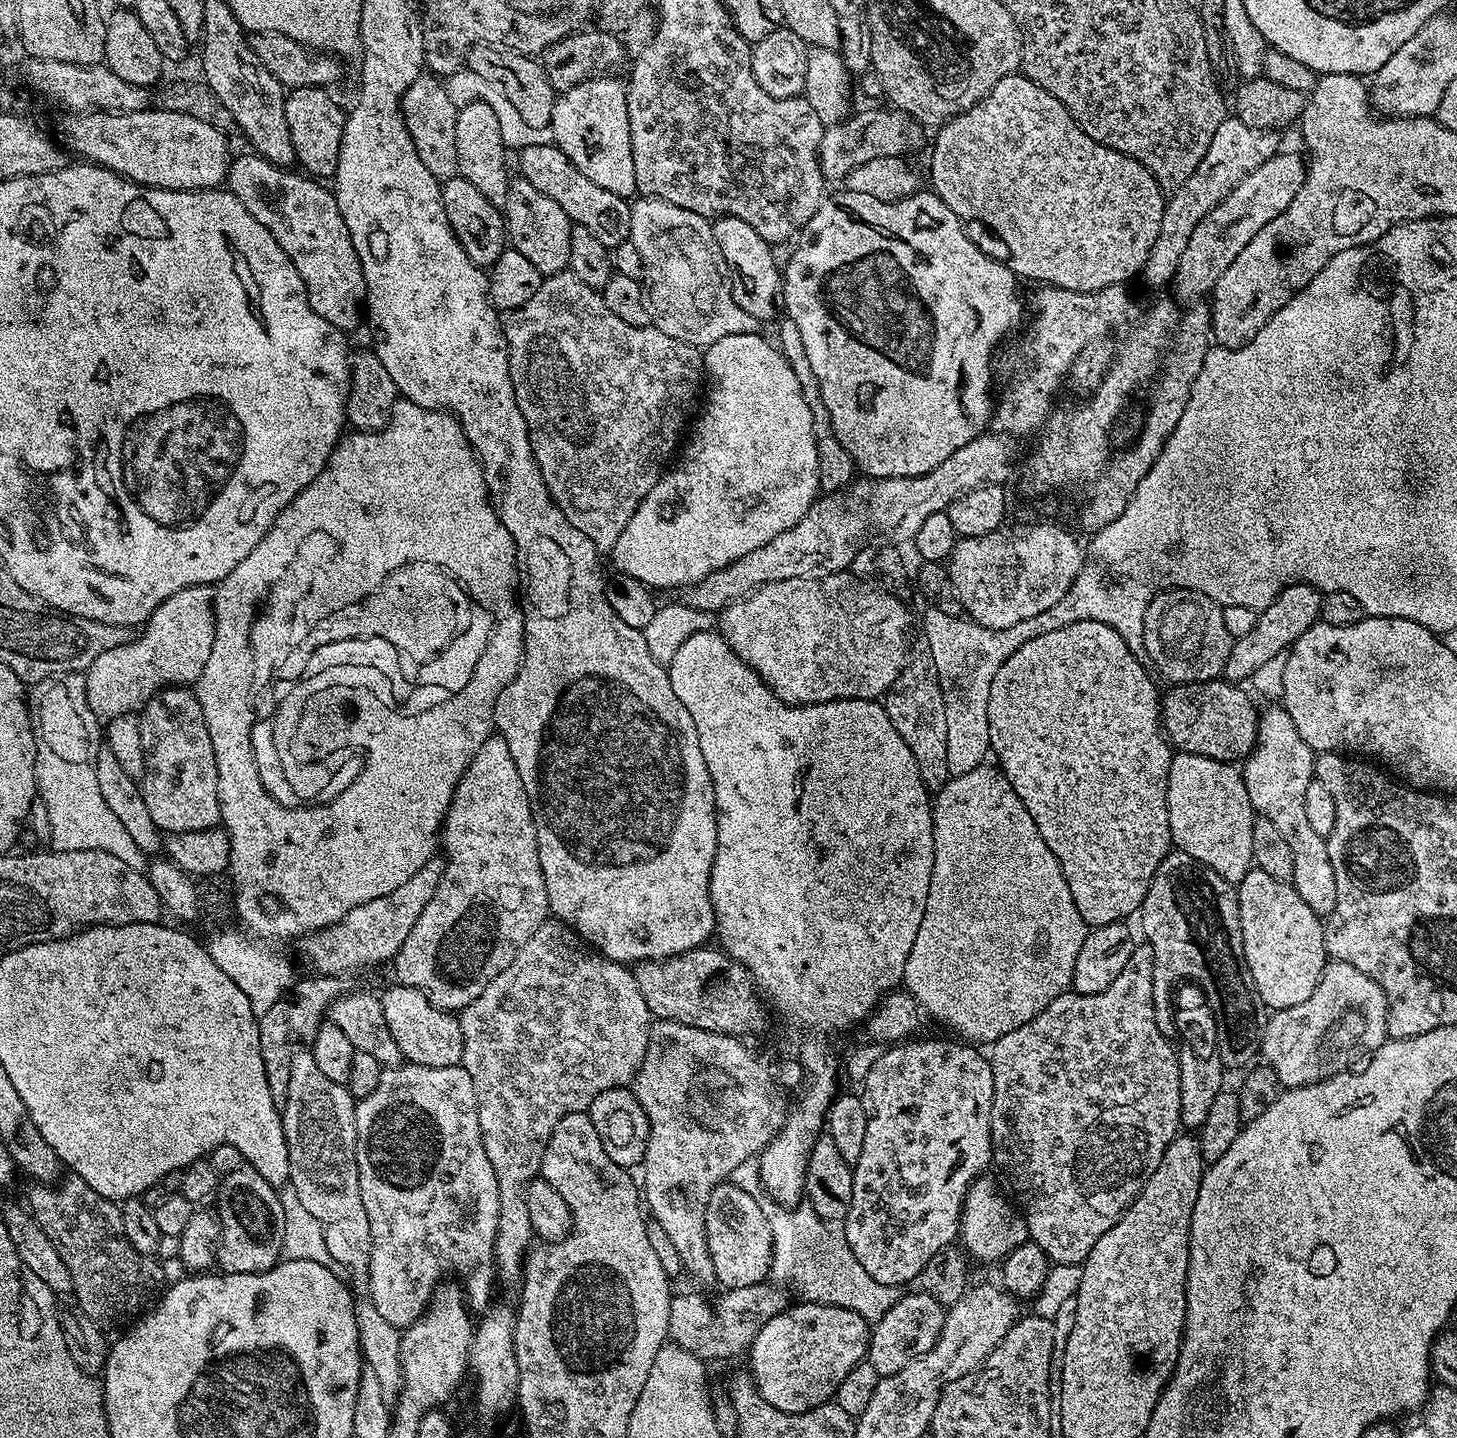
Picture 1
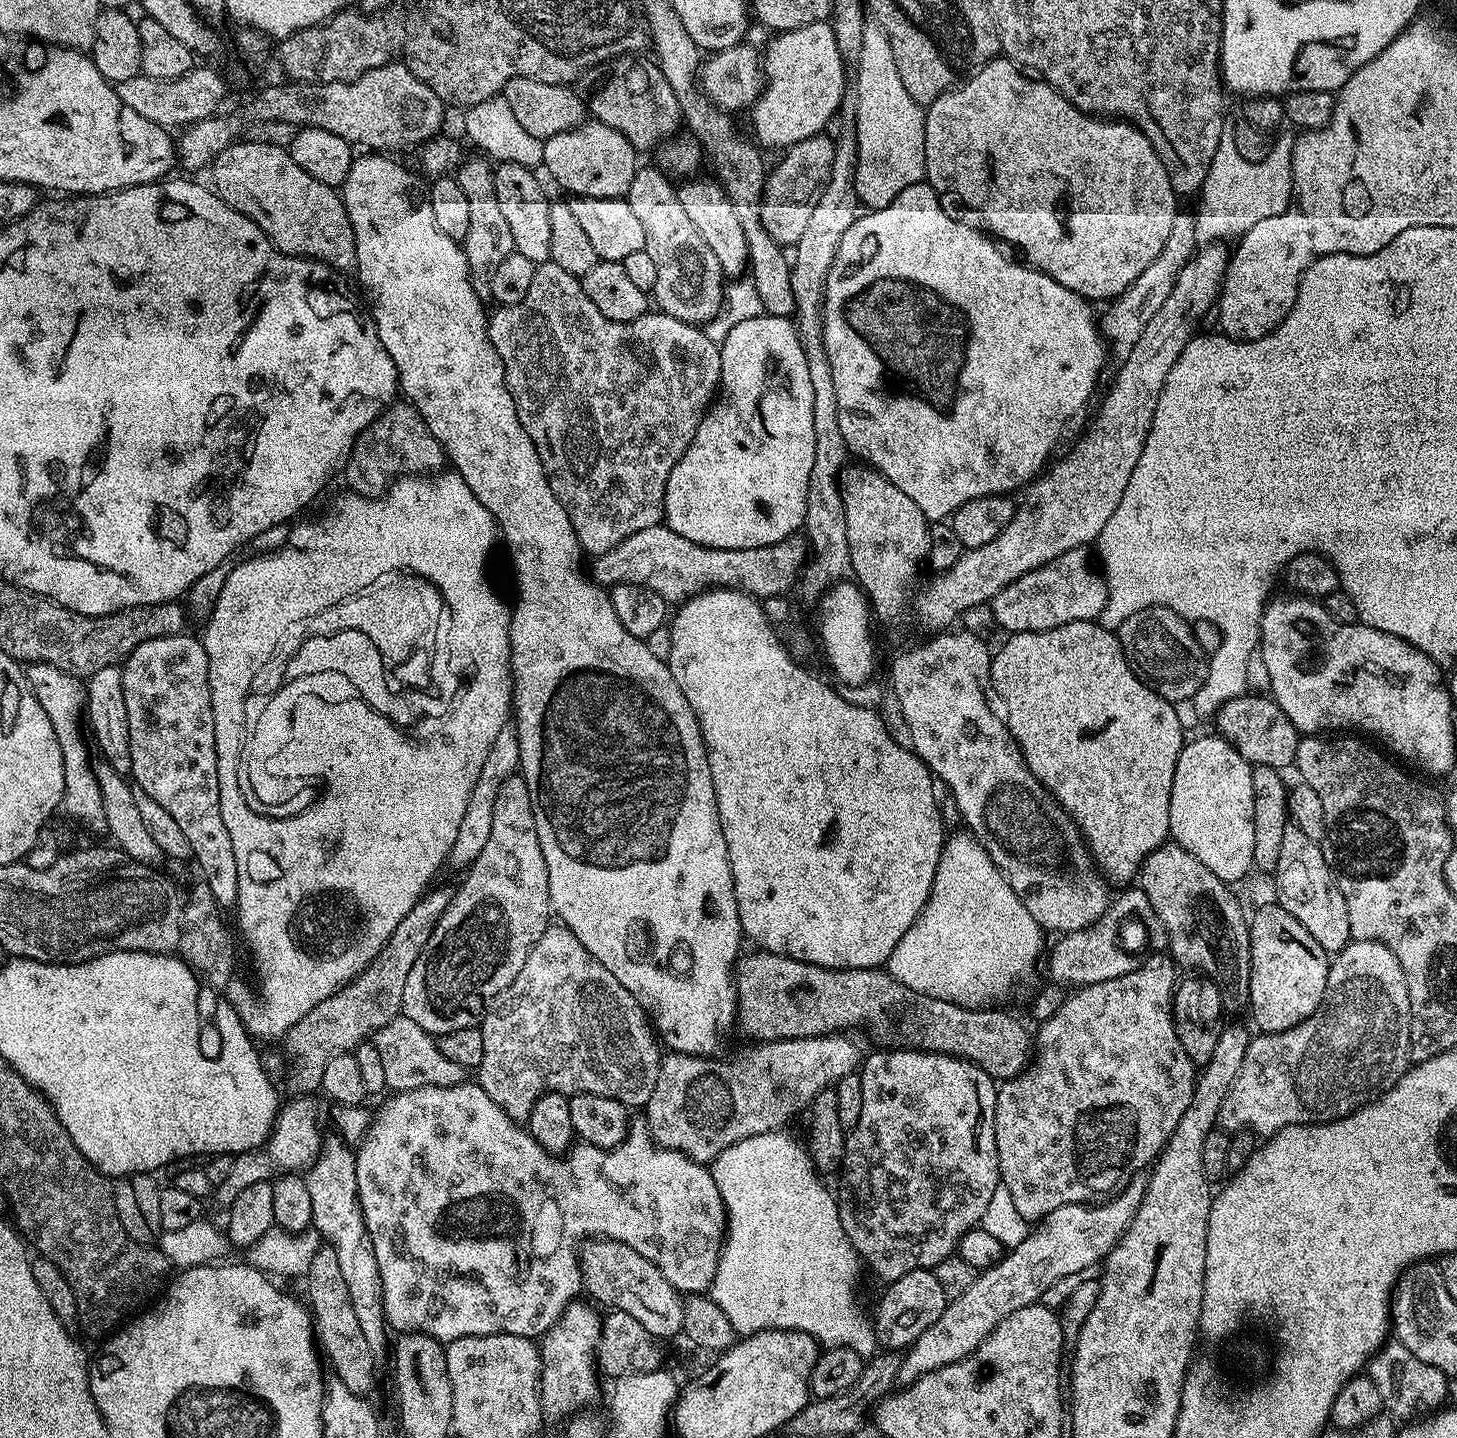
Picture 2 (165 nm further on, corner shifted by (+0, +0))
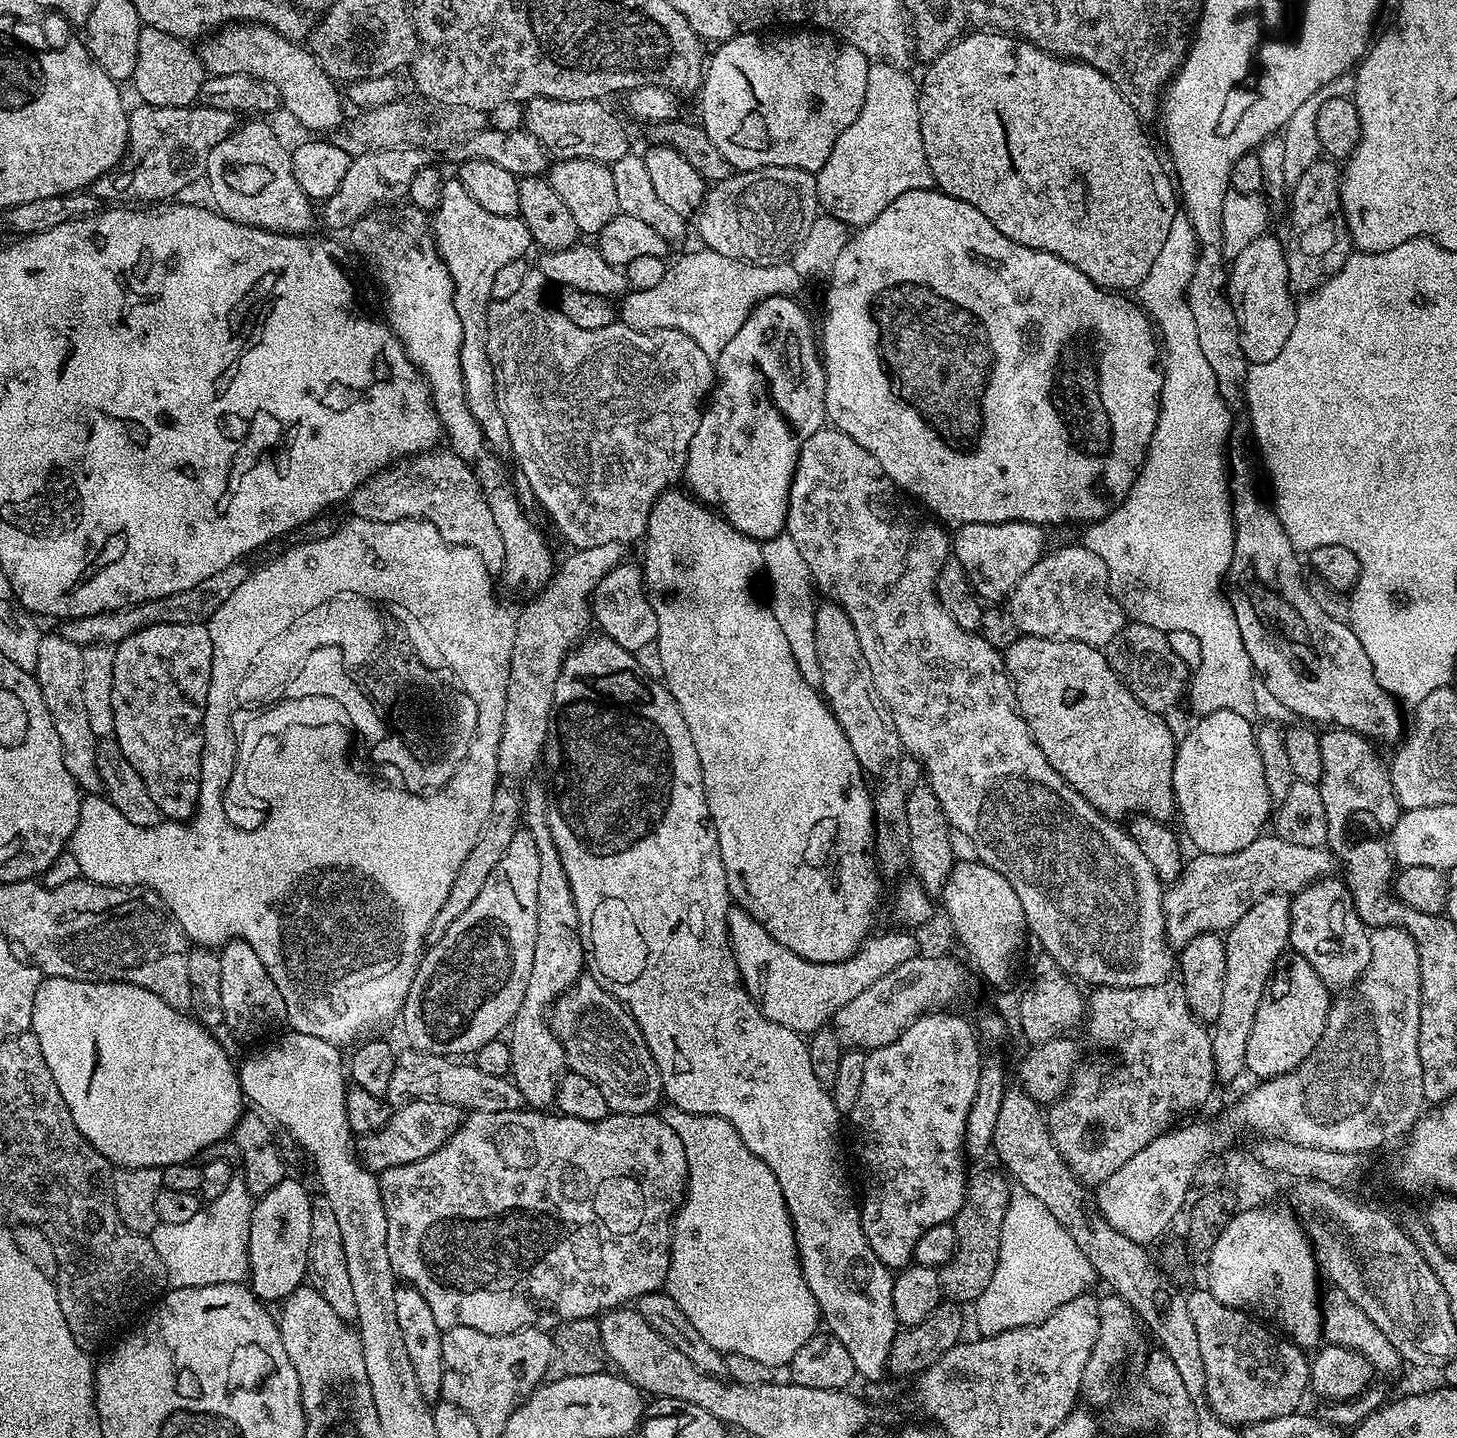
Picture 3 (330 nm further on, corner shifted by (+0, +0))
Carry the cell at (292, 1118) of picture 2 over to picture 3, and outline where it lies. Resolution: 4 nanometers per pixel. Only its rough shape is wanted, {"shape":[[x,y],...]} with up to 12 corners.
{"shape":[[414,1100],[382,1130],[355,1141],[360,1163],[382,1173],[434,1154],[461,1109]]}

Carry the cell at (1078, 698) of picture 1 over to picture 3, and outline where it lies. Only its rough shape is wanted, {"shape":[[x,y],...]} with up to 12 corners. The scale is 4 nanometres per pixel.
{"shape":[[1101,649],[1003,653],[1038,750],[1117,822],[1177,815],[1178,737]]}

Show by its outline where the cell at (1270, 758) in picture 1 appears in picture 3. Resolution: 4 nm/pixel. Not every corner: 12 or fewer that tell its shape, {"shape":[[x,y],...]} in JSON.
{"shape":[[1340,878],[1291,897],[1291,951],[1330,990],[1370,966],[1370,929]]}

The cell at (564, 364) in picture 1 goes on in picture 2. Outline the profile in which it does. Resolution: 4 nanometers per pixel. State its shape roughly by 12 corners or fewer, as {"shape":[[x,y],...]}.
{"shape":[[536,265],[488,337],[595,558],[664,519],[720,344]]}

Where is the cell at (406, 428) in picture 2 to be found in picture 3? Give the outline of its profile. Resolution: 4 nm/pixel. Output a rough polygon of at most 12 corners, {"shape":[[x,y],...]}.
{"shape":[[457,452],[380,469],[346,501],[357,520],[425,520],[489,574],[506,546]]}

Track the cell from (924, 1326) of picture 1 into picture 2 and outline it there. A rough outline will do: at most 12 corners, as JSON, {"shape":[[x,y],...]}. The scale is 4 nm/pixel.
{"shape":[[910,1270],[876,1304],[876,1343],[907,1350],[946,1310],[935,1271]]}

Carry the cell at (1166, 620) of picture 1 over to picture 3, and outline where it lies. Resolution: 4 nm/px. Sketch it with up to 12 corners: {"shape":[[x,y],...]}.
{"shape":[[1137,622],[1110,638],[1120,681],[1150,711],[1185,699],[1190,669],[1166,632]]}

